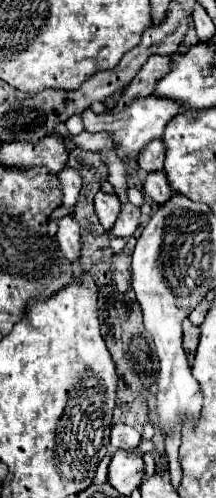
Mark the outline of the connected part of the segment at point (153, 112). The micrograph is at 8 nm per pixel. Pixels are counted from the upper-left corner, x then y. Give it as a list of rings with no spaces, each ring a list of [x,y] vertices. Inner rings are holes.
[[[147,96],[147,98],[139,98],[139,100],[131,102],[129,108],[125,108],[123,112],[117,112],[117,114],[97,116],[91,110],[85,110],[83,112],[83,124],[85,124],[85,130],[89,130],[89,132],[107,132],[111,136],[111,140],[115,142],[115,146],[125,154],[125,158],[133,160],[139,156],[139,152],[143,150],[145,144],[163,136],[163,128],[179,110],[181,110],[181,106],[175,104],[173,100]]]

